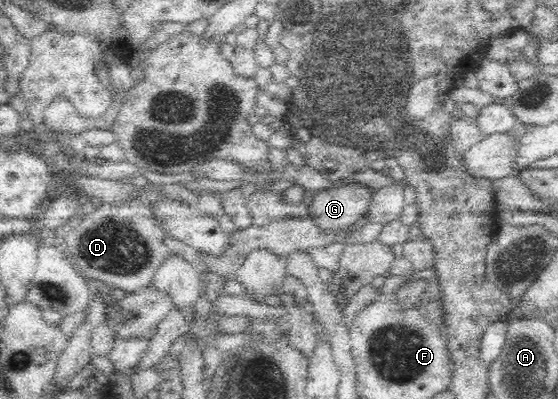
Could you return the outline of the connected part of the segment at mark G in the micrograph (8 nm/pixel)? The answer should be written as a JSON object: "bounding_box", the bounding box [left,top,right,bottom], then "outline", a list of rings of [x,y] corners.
{"bounding_box":[309,182,373,230],"outline":[[[339,182],[329,189],[316,191],[309,205],[309,217],[327,230],[345,230],[368,213],[373,190],[363,182]]]}

